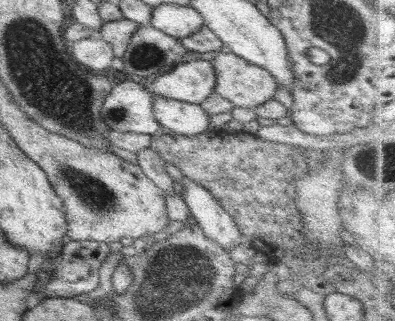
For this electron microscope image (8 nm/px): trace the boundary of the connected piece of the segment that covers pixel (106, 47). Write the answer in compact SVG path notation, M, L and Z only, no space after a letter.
M96 35L67 45L67 53L77 65L84 66L90 74L106 70L113 57L112 47Z

